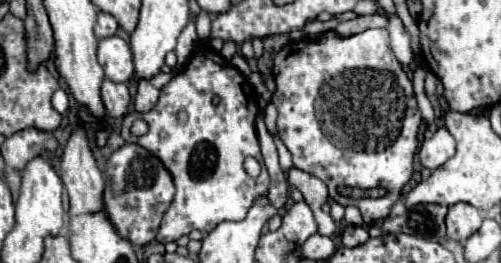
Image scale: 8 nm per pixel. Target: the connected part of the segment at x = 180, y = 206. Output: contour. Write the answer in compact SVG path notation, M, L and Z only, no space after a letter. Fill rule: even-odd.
M198 41L198 47L194 49L194 53L192 53L192 57L190 57L190 61L184 65L184 69L178 73L178 75L174 75L162 89L160 89L160 97L158 97L158 103L156 103L156 107L152 109L152 111L148 111L148 113L130 113L130 115L126 115L124 117L124 123L122 123L122 137L124 137L124 141L126 143L138 143L138 145L142 145L144 149L148 149L148 151L152 151L166 167L168 167L168 171L172 173L172 177L174 177L174 185L176 185L176 195L174 195L174 201L172 201L172 205L170 205L170 209L166 211L166 215L164 215L164 219L162 219L162 225L160 225L160 231L158 231L158 235L156 235L156 239L160 241L160 243L168 243L168 241L178 241L178 237L182 237L182 235L188 235L190 231L194 231L194 229L198 229L198 231L202 231L202 233L210 233L218 223L222 223L222 221L242 221L244 217L246 217L246 213L248 213L248 207L252 205L252 201L256 199L256 195L266 195L268 193L268 185L270 185L270 179L268 179L268 171L266 171L266 167L264 167L264 163L262 163L262 155L260 155L260 145L258 145L258 135L256 135L256 127L254 127L254 119L256 119L256 115L258 115L258 105L256 105L256 101L254 101L254 97L246 91L248 87L252 87L248 81L246 81L246 77L230 63L230 61L226 61L220 53L216 53L212 47L208 47L208 43L206 41ZM214 95L218 95L220 97L220 103L218 105L214 105L212 103L212 97ZM136 119L142 119L142 121L146 121L148 123L148 133L146 135L140 135L140 137L134 137L132 133L130 133L130 127L132 127L132 123L136 121ZM248 155L252 155L252 157L256 157L258 161L260 161L260 165L262 165L262 173L256 177L256 179L252 179L252 177L248 177L246 175L246 171L244 171L244 159L248 157Z

